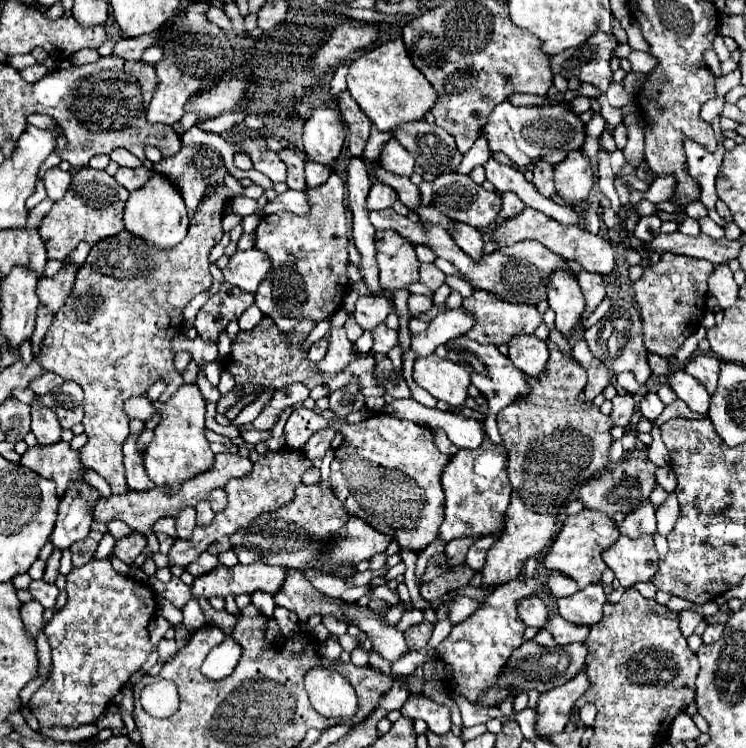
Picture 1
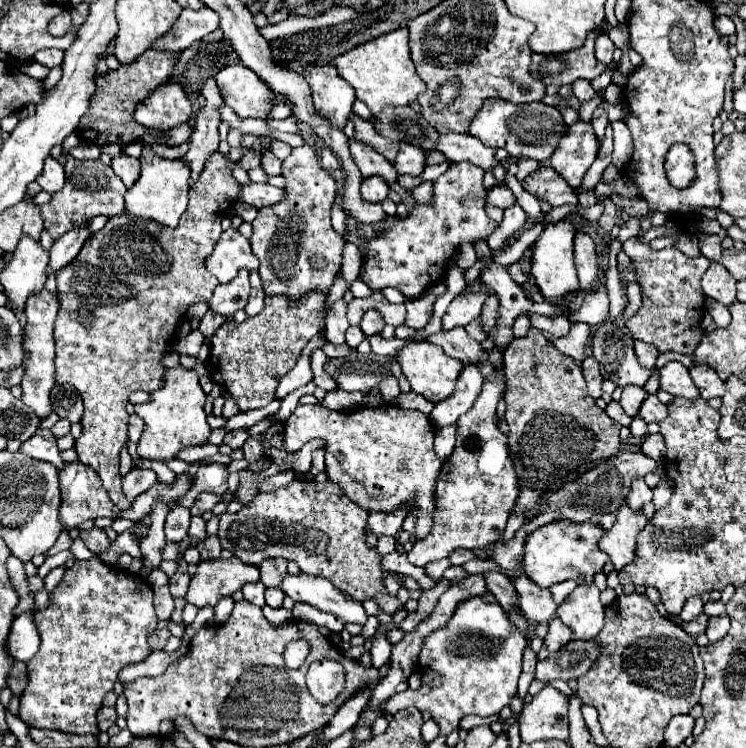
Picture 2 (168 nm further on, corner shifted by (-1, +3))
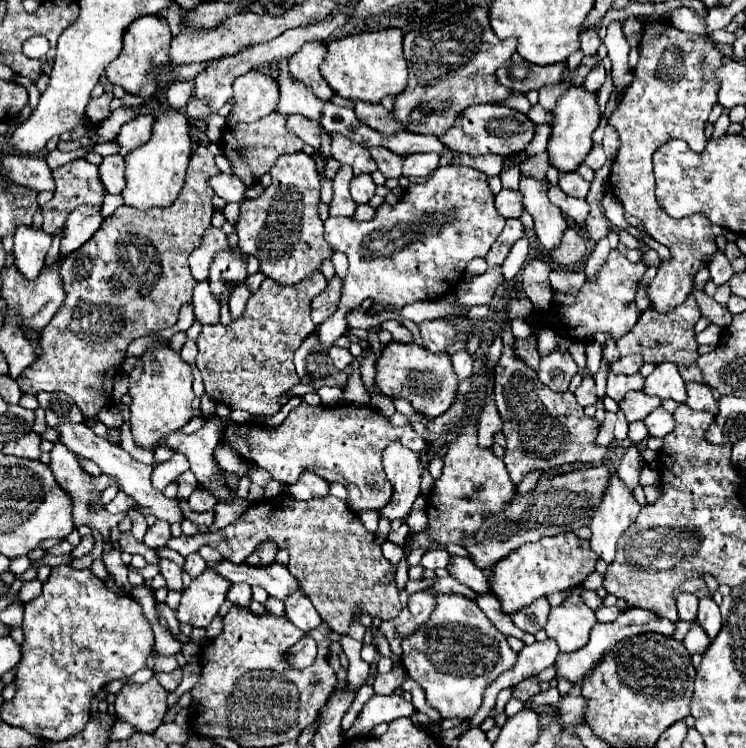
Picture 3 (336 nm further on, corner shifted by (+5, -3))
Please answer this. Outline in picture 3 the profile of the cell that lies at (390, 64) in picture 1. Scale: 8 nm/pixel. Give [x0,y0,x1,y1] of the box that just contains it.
[320,29,408,103]

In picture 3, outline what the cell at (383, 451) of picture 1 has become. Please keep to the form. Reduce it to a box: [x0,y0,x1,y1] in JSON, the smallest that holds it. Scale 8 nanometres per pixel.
[216,403,426,513]

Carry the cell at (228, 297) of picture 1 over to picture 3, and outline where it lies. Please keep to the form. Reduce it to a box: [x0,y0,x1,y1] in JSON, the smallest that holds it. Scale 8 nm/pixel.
[210,251,248,301]

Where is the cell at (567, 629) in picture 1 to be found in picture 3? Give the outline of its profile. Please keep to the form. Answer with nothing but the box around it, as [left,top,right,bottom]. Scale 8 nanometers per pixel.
[472,639,558,725]

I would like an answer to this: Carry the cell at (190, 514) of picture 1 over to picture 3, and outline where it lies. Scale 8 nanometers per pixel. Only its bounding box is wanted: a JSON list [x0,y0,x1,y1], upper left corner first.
[144,521,172,549]

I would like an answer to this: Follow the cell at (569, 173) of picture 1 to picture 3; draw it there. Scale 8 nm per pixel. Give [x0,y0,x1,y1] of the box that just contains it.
[548,87,600,173]

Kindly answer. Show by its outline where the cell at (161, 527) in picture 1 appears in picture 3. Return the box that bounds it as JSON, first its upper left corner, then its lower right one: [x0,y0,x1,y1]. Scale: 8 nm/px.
[72,535,94,557]

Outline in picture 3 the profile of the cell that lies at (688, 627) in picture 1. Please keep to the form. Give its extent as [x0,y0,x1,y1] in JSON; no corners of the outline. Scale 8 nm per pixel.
[678,593,698,621]

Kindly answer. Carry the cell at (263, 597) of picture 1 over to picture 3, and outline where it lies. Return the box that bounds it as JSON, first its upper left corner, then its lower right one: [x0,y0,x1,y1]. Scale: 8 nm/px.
[226,583,252,607]

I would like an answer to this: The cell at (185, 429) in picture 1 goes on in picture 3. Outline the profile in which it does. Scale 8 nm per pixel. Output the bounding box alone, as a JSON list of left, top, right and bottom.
[128,349,192,451]

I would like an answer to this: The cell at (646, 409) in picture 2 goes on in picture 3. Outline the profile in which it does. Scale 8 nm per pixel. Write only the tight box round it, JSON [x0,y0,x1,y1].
[644,407,674,437]

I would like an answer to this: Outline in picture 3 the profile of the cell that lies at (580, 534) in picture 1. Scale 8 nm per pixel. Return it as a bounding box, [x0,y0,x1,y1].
[490,531,598,615]

